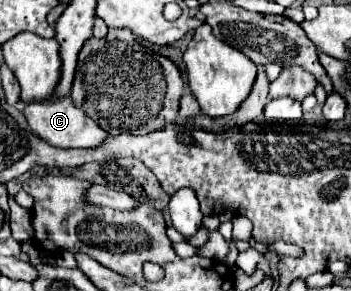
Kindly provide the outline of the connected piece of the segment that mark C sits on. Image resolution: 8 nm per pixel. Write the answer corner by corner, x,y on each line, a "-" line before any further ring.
71,97
31,101
23,109
23,115
25,115
31,131
37,137
41,137
43,141
47,141
49,145
53,145
53,147
61,147
61,149
89,149
89,147
101,145
101,141
105,141
105,137
107,137
107,133
91,117
87,117
81,109
77,109
73,105

